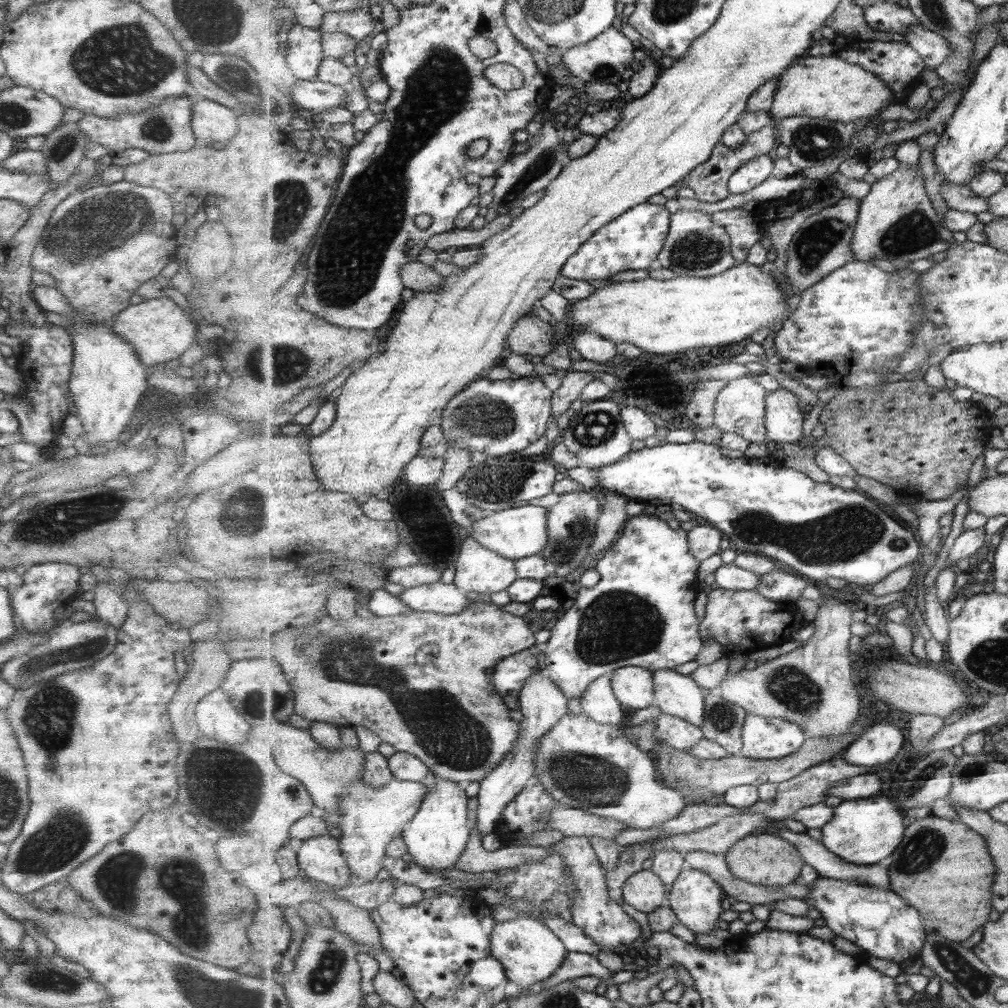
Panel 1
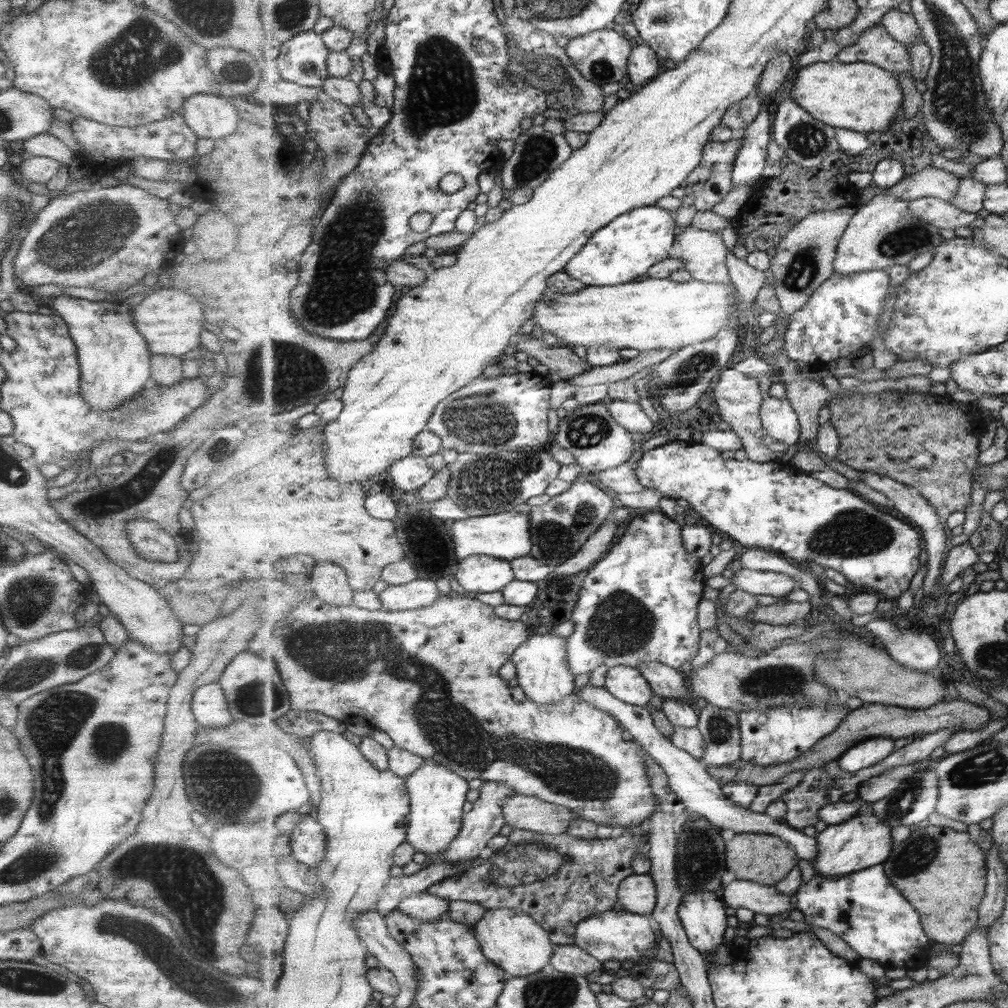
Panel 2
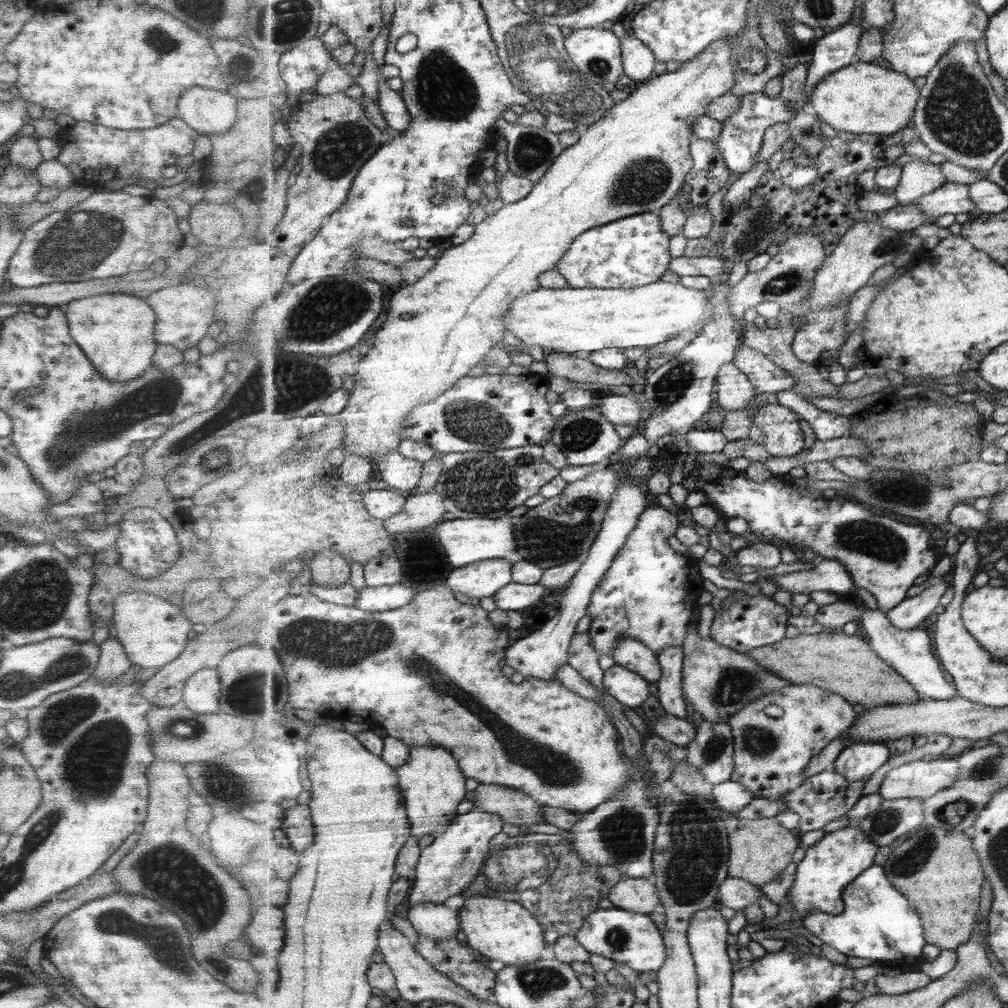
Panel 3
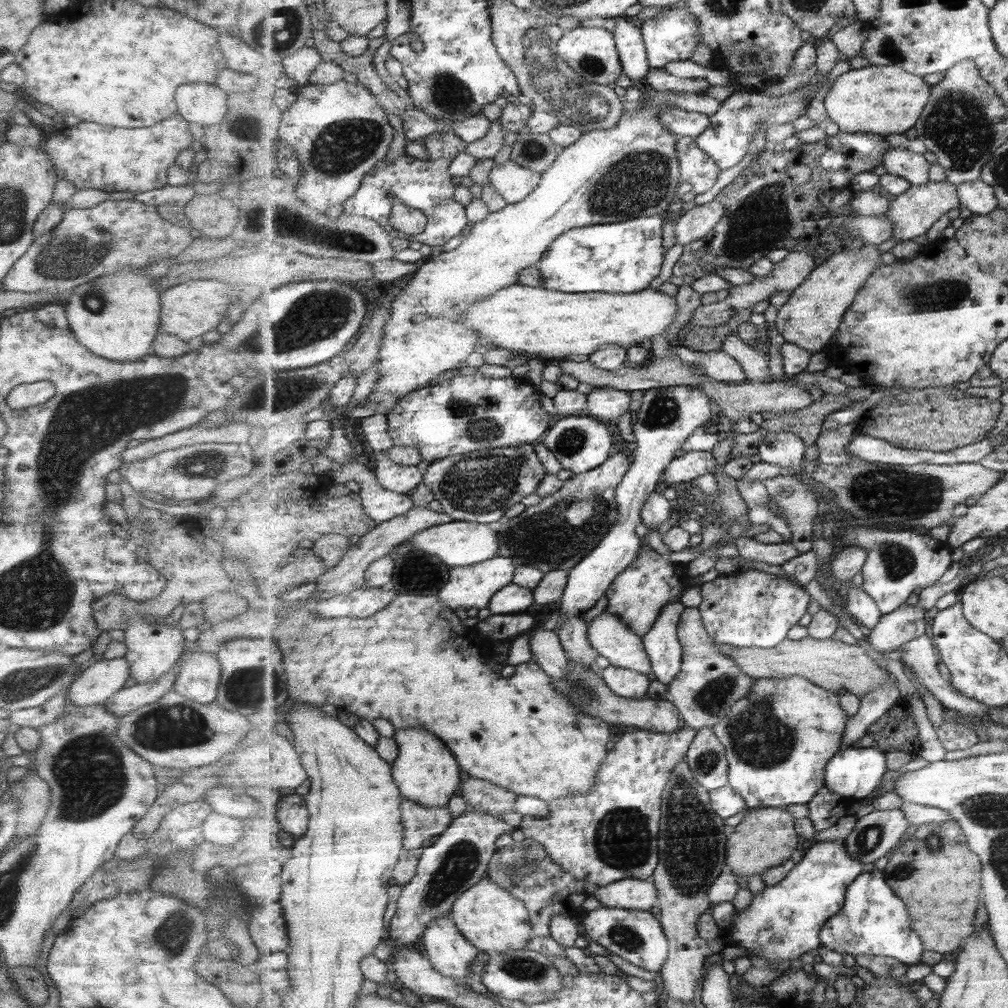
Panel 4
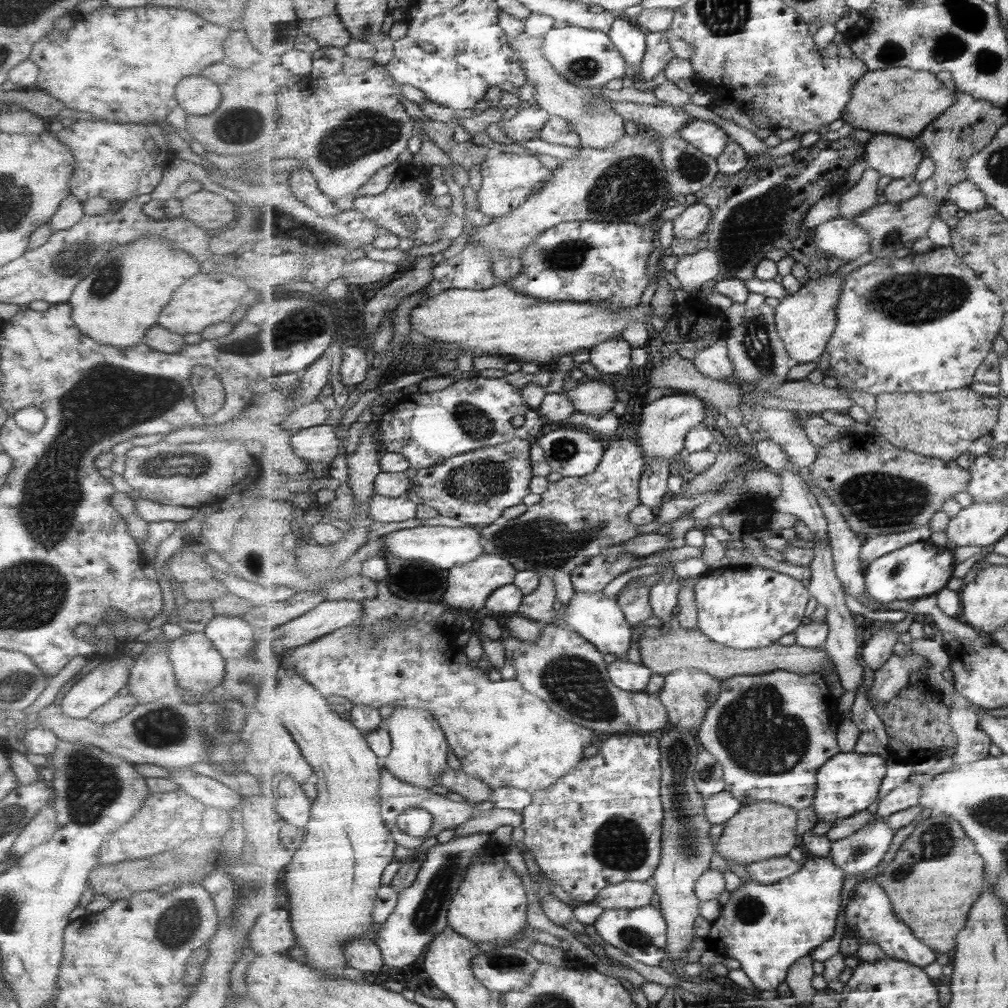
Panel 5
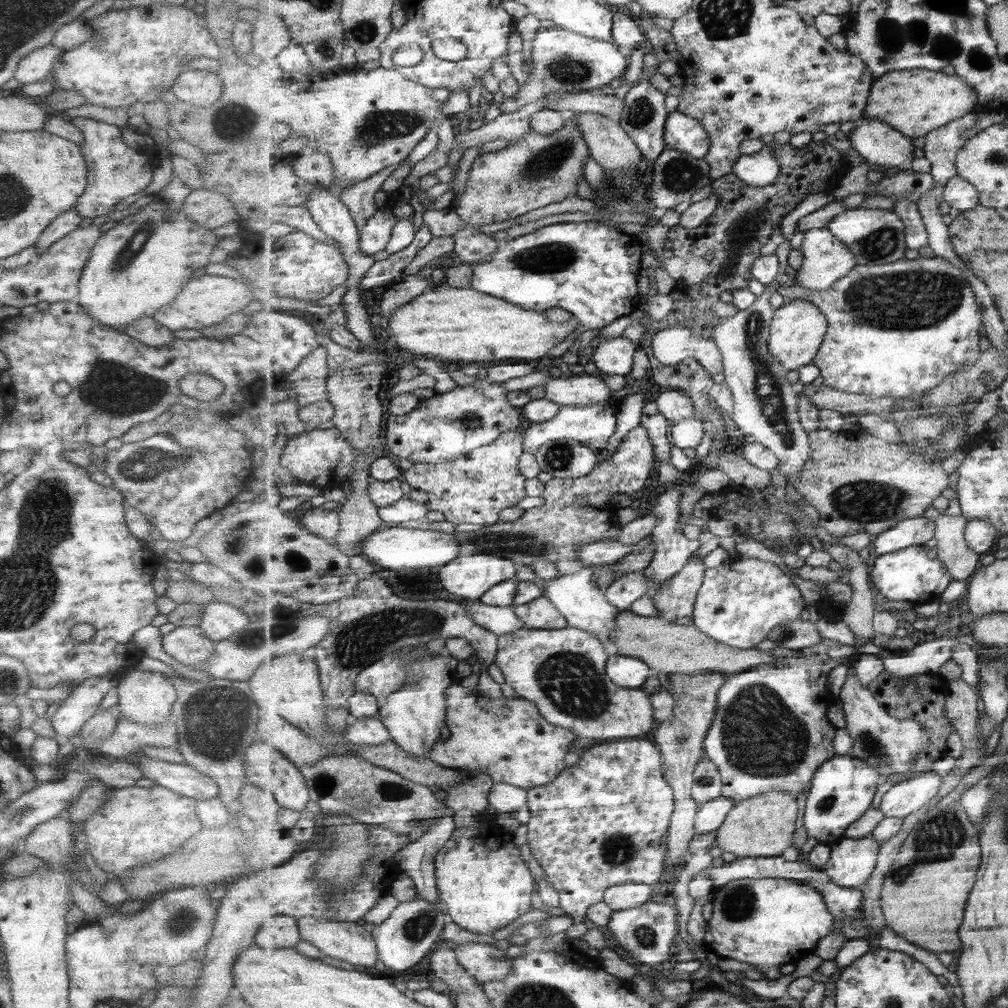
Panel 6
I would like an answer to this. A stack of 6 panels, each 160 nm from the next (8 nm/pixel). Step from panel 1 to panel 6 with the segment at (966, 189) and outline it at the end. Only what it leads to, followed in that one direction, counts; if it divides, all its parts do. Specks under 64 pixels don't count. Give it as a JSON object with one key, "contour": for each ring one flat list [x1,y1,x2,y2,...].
{"contour":[[861,119,848,138,852,148,871,165,900,170,916,159,912,138,879,119]]}

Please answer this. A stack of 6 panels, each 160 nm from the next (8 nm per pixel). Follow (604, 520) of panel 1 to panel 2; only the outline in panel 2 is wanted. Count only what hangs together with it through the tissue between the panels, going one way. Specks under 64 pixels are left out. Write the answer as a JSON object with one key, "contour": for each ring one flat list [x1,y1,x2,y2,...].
{"contour":[[609,518,605,526,589,538,576,556,554,568,553,576,570,576,591,570,612,550,620,533,619,526]]}

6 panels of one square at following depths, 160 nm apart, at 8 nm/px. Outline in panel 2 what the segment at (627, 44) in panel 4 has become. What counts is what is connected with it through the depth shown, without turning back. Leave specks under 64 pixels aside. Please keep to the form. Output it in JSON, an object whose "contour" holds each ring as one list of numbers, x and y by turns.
{"contour":[[643,42,640,46,634,45,632,55,629,56,628,80,633,85,643,88,660,73,661,64,655,50]]}

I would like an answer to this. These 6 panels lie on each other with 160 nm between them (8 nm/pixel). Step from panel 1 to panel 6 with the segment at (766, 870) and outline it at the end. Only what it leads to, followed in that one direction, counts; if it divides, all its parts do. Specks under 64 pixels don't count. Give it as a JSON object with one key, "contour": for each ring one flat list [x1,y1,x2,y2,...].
{"contour":[[782,789,736,803,725,822,716,830,715,845,722,852,730,852,737,858,781,856,795,846,793,834,797,830,799,812,799,802,790,792,783,792]]}

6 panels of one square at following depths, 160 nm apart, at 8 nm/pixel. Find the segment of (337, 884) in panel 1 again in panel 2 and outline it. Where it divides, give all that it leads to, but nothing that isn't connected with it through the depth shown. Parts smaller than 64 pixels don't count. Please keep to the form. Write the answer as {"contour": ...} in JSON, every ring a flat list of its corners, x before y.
{"contour":[[305,814,290,834,290,839,295,859,312,869,322,865,326,859,328,836,316,816]]}

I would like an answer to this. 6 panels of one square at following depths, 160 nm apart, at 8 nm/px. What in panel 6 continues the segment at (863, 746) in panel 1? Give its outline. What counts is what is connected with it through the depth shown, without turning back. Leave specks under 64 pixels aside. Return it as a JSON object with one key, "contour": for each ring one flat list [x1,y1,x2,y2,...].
{"contour":[[836,755,822,764,812,780,804,807,802,818,807,834,815,837,818,842,830,845,845,837,845,831,851,824,872,811,871,804,881,782,883,776,880,770,859,757]]}

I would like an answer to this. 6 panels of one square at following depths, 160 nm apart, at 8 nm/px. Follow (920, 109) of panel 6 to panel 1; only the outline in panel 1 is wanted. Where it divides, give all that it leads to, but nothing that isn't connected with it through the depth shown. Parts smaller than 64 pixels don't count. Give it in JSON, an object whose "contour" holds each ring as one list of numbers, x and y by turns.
{"contour":[[835,53,829,56,807,55,779,78,779,88,770,114,775,120,793,116,827,118,833,122,854,122,883,112,893,102,893,91,869,70,850,64]]}

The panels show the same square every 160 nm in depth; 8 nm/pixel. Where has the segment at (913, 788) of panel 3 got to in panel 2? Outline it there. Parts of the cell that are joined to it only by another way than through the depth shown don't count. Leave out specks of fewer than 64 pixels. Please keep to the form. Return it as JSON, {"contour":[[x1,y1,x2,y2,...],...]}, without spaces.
{"contour":[[909,764,889,770,885,774,871,777,869,780,863,781,856,790,858,799,862,799,869,804,883,800,883,798,891,796,907,778,916,775,916,772,915,766]]}

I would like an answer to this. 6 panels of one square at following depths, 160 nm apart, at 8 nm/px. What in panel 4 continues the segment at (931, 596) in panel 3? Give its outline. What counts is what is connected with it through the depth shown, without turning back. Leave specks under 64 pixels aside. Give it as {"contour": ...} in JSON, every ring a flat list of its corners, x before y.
{"contour":[[904,604,895,612,884,614,879,624,871,630,868,640,881,654,901,648,902,644,923,636,928,622,927,611,916,605]]}

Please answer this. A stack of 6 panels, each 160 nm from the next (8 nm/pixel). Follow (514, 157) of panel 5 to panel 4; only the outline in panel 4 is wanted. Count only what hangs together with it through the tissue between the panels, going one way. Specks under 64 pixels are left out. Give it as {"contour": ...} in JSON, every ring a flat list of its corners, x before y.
{"contour":[[512,160,495,165,489,178,507,204,517,204,531,195,542,182,543,174,529,170]]}

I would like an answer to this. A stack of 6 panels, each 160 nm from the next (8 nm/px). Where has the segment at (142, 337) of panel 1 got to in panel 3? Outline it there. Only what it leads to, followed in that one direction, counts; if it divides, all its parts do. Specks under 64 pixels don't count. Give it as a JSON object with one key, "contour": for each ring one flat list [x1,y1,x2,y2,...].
{"contour":[[181,282,165,285,144,299,154,314,153,338,156,344,168,344,177,350,184,351,186,348,195,346,205,337,209,324,214,322,213,308,216,300,206,288]]}

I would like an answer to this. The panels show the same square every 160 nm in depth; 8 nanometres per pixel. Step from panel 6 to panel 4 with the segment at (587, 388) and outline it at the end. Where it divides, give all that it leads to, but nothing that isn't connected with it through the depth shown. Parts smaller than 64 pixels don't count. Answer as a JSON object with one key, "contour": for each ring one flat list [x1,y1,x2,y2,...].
{"contour":[[594,387,588,394,587,410,577,415,589,415,609,423,630,412,629,404,631,404,629,391]]}

